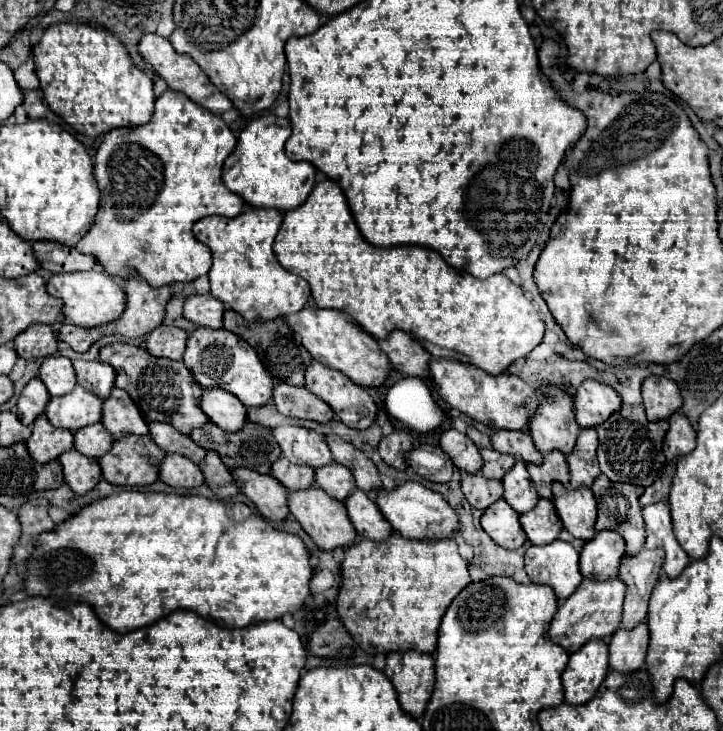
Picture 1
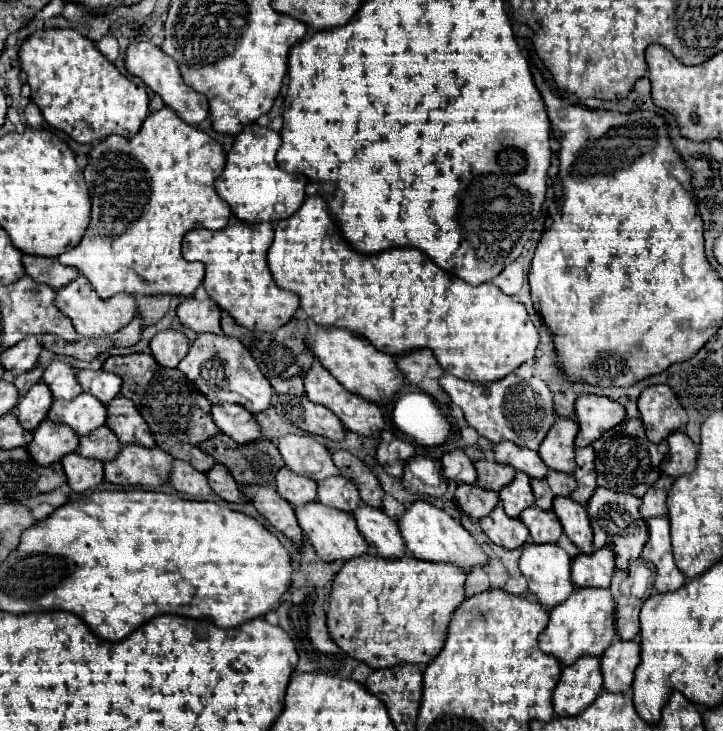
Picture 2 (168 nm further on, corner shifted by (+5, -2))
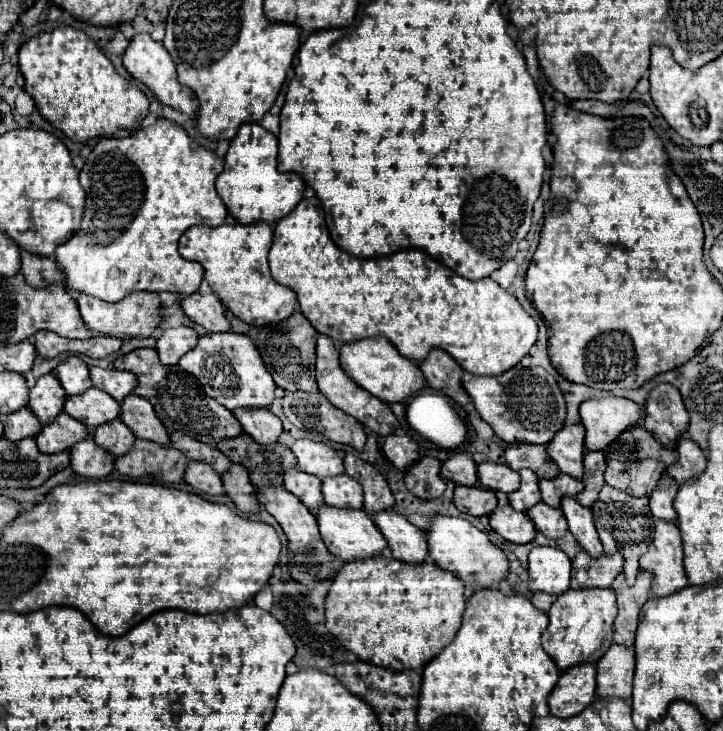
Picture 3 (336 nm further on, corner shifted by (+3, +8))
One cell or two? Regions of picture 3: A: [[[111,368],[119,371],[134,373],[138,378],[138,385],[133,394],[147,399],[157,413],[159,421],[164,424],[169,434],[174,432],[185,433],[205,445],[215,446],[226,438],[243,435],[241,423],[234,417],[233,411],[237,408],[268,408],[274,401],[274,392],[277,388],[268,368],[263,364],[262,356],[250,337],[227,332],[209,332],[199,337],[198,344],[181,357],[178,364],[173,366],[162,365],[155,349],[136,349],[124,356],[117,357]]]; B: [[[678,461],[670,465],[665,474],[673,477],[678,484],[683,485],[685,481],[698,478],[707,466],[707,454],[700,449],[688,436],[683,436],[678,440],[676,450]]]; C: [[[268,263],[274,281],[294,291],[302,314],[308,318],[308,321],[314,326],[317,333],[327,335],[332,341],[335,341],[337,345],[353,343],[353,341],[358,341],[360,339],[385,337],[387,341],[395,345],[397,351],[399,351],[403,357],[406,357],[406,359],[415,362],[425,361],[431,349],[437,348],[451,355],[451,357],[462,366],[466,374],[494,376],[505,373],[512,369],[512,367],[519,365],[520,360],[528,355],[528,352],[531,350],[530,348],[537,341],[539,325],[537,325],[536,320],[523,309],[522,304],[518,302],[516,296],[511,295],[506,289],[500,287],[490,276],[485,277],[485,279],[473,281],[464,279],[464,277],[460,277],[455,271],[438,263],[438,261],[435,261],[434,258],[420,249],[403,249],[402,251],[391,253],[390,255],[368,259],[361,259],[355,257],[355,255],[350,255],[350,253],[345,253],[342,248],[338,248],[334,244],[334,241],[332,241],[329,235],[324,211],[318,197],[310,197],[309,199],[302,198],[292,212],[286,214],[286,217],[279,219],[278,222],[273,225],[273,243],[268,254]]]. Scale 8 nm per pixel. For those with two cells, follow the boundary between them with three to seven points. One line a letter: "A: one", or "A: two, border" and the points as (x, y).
A: two, border (177, 365), (189, 372), (198, 381), (198, 384), (207, 395), (232, 412)
B: one
C: one

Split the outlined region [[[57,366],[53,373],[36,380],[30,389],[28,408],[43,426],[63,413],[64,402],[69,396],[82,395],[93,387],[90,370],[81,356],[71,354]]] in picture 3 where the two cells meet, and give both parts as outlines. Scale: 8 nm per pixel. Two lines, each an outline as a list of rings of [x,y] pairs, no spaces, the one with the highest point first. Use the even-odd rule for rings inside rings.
[[[71,354],[57,366],[53,374],[60,380],[67,395],[82,395],[93,387],[92,380],[90,380],[90,370],[81,356]]]
[[[49,373],[36,380],[36,384],[30,389],[28,408],[45,426],[63,413],[64,402],[68,397],[60,380],[55,374]]]

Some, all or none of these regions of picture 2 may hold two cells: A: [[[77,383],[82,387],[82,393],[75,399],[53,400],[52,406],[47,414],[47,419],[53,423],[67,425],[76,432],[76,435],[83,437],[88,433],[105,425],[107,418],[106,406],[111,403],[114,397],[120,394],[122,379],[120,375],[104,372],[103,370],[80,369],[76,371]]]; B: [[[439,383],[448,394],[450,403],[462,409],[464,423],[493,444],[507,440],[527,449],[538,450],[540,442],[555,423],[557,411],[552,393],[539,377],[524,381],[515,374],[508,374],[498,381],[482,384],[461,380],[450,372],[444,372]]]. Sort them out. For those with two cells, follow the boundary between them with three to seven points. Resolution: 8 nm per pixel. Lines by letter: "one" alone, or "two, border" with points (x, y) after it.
A: two, border (82, 392), (92, 394), (106, 405)
B: one

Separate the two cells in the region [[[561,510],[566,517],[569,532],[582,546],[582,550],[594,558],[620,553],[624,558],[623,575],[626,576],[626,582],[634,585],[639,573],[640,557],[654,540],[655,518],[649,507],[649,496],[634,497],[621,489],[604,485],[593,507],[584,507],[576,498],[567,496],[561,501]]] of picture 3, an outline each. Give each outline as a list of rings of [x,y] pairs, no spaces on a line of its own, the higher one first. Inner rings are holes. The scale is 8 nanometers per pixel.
[[[604,485],[591,510],[603,546],[603,554],[620,553],[624,558],[623,575],[626,576],[626,582],[634,585],[639,573],[640,557],[646,553],[651,541],[654,540],[655,518],[649,507],[649,496],[634,497],[621,489]]]
[[[564,497],[561,501],[561,510],[566,517],[569,532],[582,550],[591,554],[591,557],[603,555],[603,546],[594,523],[591,508],[580,505],[576,498]]]

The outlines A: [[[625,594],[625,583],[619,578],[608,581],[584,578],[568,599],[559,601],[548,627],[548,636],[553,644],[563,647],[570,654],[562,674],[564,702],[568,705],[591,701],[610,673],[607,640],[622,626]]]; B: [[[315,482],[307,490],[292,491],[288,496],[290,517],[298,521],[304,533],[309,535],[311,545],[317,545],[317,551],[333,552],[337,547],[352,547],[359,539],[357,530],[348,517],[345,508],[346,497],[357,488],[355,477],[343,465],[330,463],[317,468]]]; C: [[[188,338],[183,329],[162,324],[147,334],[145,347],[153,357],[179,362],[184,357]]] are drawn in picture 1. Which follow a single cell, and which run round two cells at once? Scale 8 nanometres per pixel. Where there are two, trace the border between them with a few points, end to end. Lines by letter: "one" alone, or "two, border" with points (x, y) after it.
A: two, border (606, 641), (604, 639), (592, 638), (570, 654)
B: two, border (314, 484), (330, 496), (343, 502)
C: one

